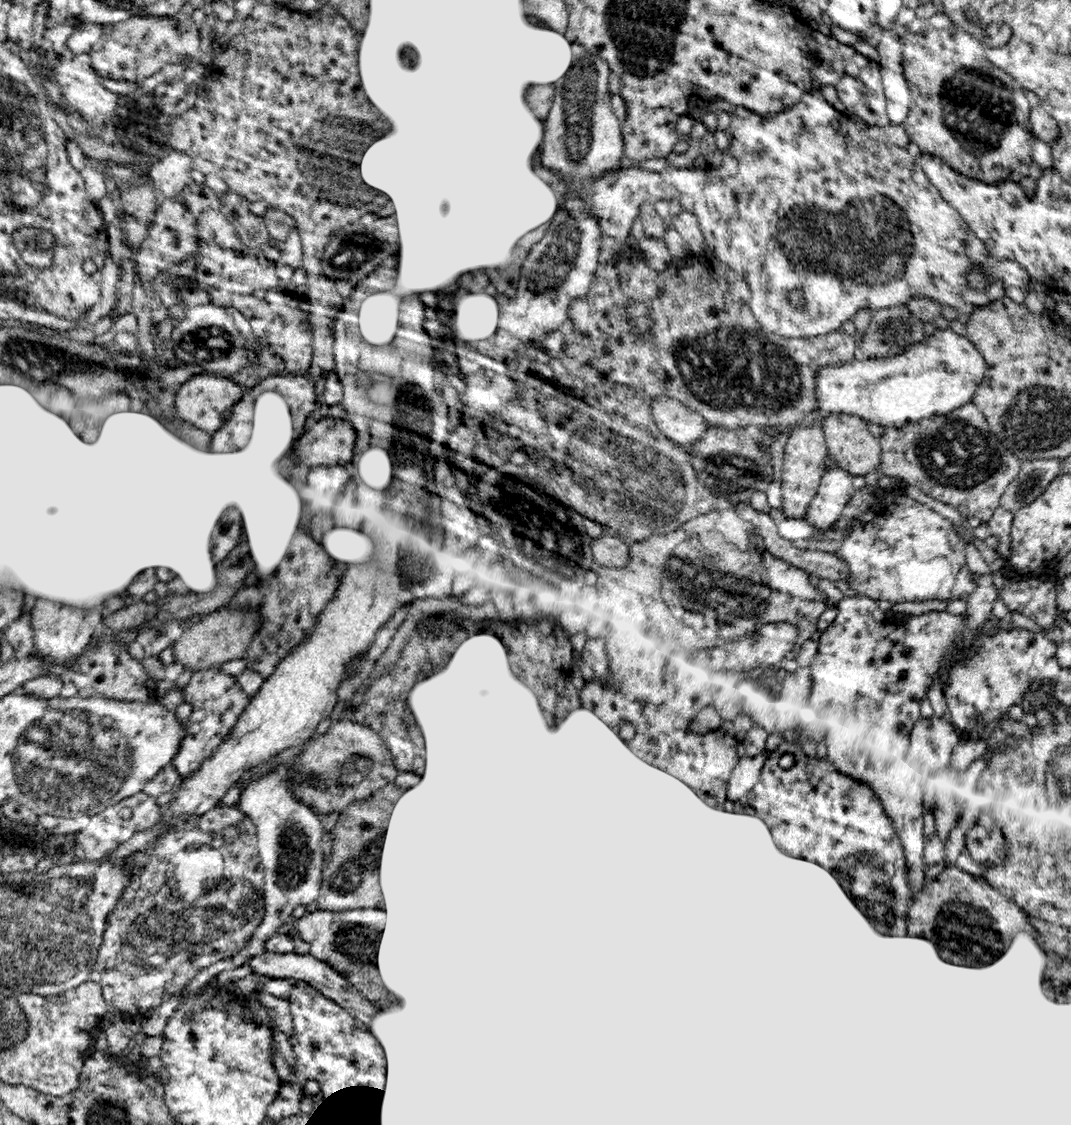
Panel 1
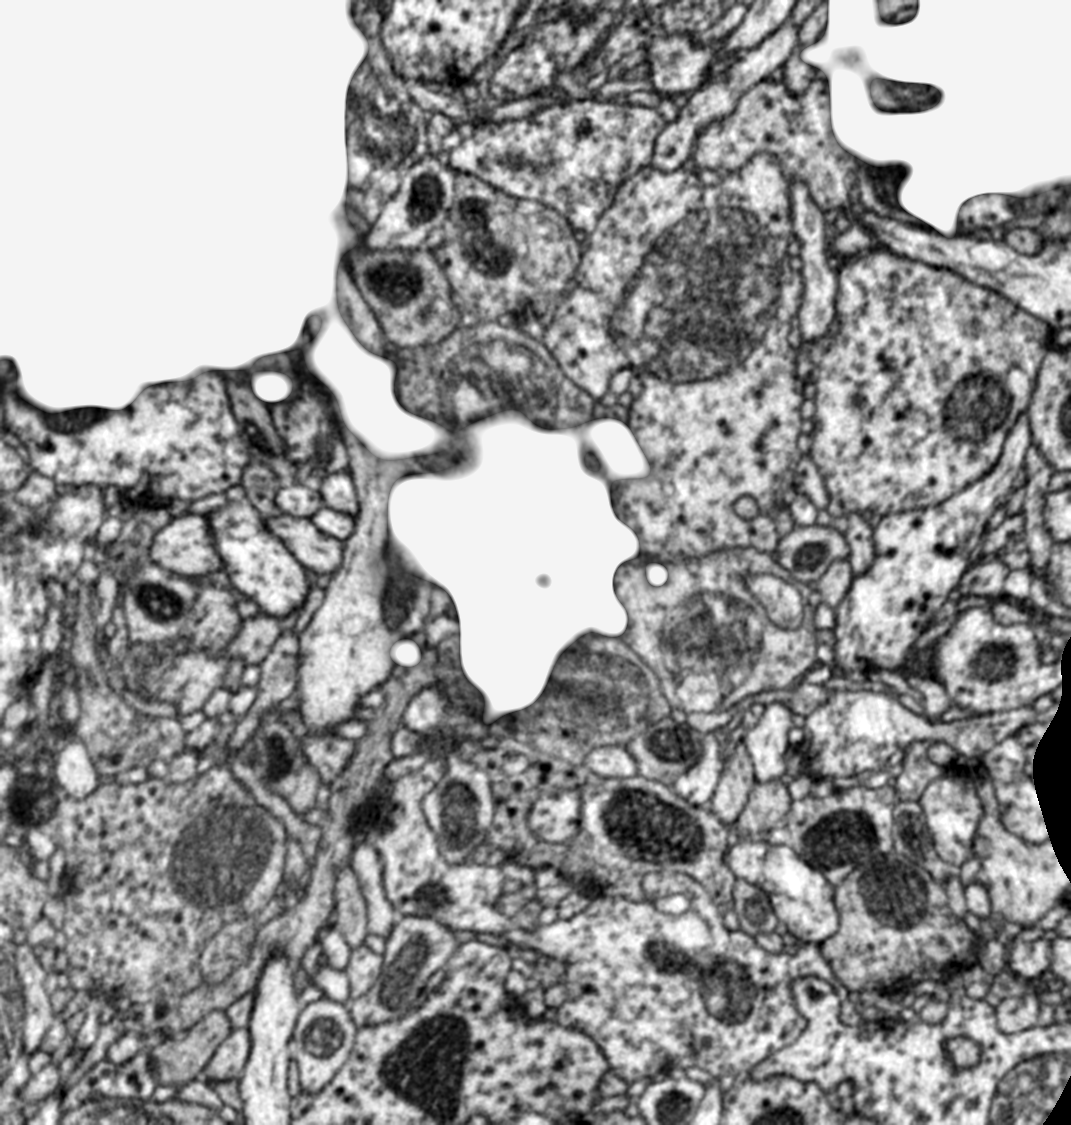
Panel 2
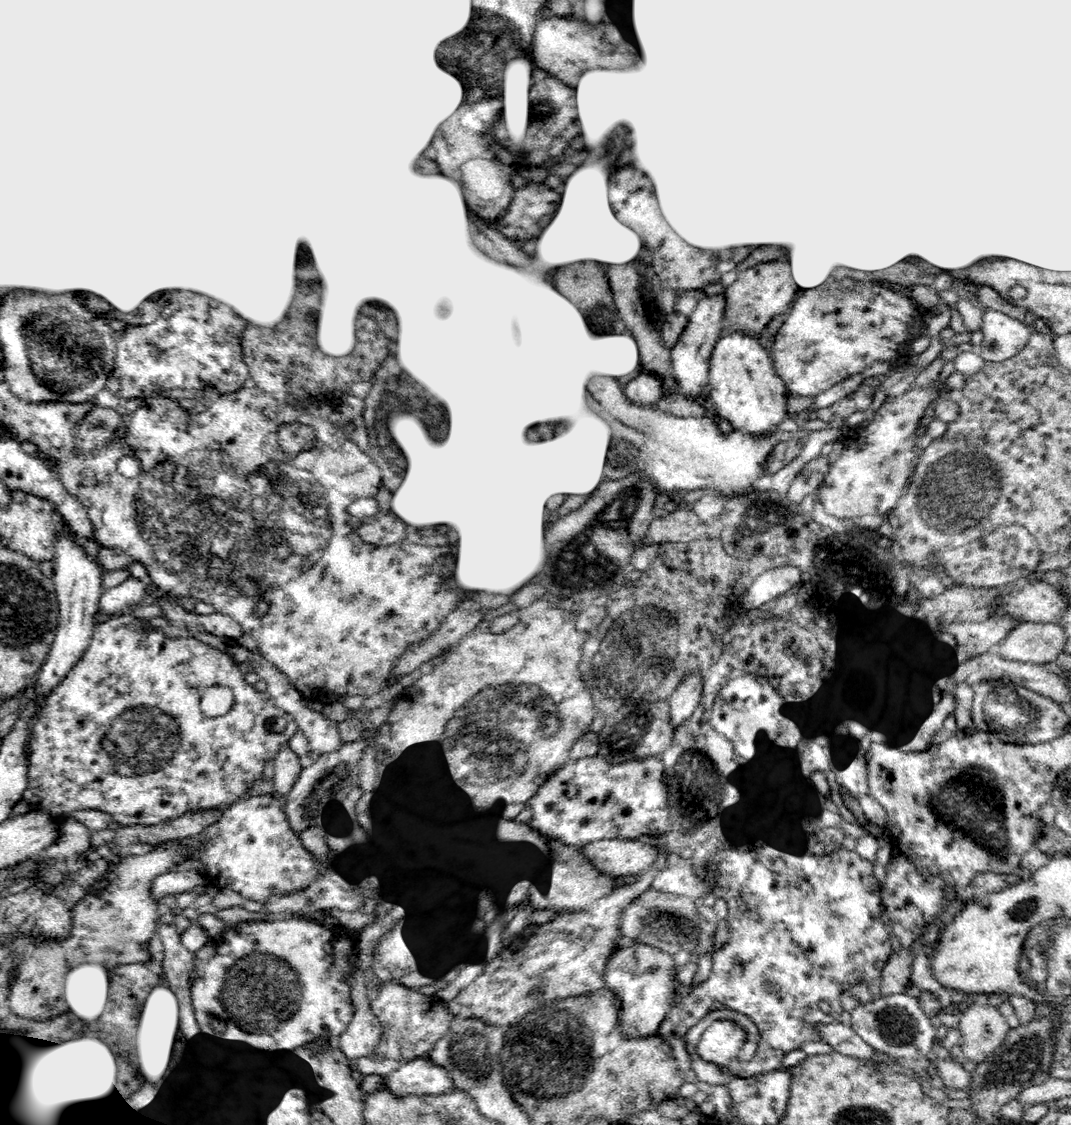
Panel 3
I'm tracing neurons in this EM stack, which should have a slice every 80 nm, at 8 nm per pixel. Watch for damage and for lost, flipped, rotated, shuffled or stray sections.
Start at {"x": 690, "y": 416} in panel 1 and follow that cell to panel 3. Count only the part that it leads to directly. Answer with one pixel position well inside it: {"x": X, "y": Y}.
{"x": 682, "y": 702}

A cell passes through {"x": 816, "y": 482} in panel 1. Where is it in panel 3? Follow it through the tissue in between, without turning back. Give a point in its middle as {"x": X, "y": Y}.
{"x": 622, "y": 858}

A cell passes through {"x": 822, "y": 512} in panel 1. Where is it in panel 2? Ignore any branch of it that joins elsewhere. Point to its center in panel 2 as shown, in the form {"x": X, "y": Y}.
{"x": 768, "y": 743}

